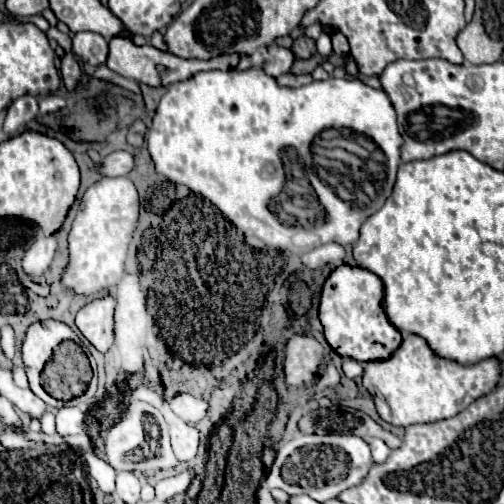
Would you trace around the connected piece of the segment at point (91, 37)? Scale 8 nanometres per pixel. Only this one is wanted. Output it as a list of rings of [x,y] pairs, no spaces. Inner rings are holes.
[[[82,31],[72,37],[74,53],[88,65],[104,65],[108,57],[108,41],[100,37],[100,33]],[[98,47],[98,53],[92,53],[92,49]]]

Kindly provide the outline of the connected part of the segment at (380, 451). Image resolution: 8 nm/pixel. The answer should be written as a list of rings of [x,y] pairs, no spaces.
[[[370,439],[370,447],[372,447],[372,457],[374,457],[374,463],[384,463],[390,455],[390,449],[384,445],[384,441],[380,439]]]

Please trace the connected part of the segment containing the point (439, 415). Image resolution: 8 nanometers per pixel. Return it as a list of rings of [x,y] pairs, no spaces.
[[[404,335],[402,345],[384,361],[364,363],[362,385],[370,391],[378,415],[396,427],[416,423],[436,423],[464,411],[472,401],[490,393],[500,381],[498,359],[484,359],[464,367],[456,361],[434,355],[428,343],[418,335]]]

